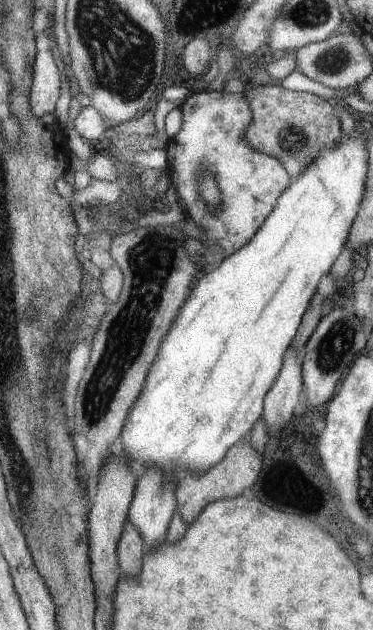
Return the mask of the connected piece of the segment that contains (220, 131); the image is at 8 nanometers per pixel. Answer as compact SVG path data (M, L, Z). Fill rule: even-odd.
M224 89L221 91L197 91L185 99L180 109L183 119L180 131L174 137L169 138L165 147L168 154L167 169L170 183L178 190L184 205L186 205L188 217L194 219L197 225L201 225L208 234L208 240L203 243L206 248L204 257L210 265L214 263L212 265L214 268L220 265L225 257L238 252L256 235L257 229L260 229L267 217L271 215L280 194L286 191L295 177L287 172L287 168L279 158L256 151L247 140L247 129L251 127L254 114L250 102L244 94L233 94ZM200 167L210 172L217 181L221 200L215 212L207 206L206 202L202 201L199 195L197 172Z

